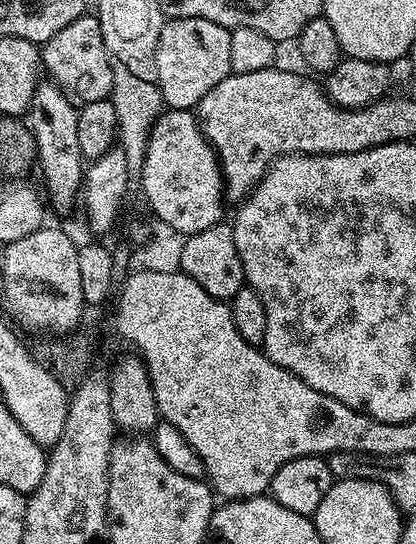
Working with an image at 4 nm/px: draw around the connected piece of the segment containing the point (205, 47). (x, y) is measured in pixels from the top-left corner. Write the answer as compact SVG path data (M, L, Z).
M207 18L166 19L159 34L159 46L155 50L155 70L157 71L157 85L166 109L196 109L203 94L215 90L215 86L219 86L219 82L223 82L223 78L227 78L233 72L230 29L219 26L215 22L207 22Z

